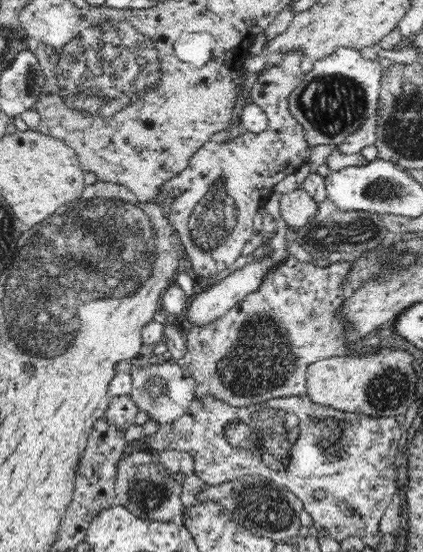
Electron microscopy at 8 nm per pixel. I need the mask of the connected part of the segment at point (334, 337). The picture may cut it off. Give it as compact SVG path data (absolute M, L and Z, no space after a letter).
M291 256L284 264L281 264L274 272L268 273L266 279L260 285L259 289L254 292L248 293L238 304L235 304L231 310L223 314L223 317L219 317L212 323L207 323L203 326L194 326L188 334L185 334L185 341L187 347L187 355L178 361L177 363L188 373L191 373L193 380L196 382L195 396L201 397L213 397L224 402L227 402L233 407L245 408L258 404L267 400L272 400L281 397L299 397L307 395L307 373L308 367L317 361L328 359L329 357L344 357L354 354L353 351L347 349L348 343L342 339L344 335L344 323L340 321L338 312L340 311L339 305L343 305L343 301L347 297L345 291L343 291L343 279L345 275L349 273L351 269L351 262L337 262L334 264L322 263L322 262L302 262L296 257Z

